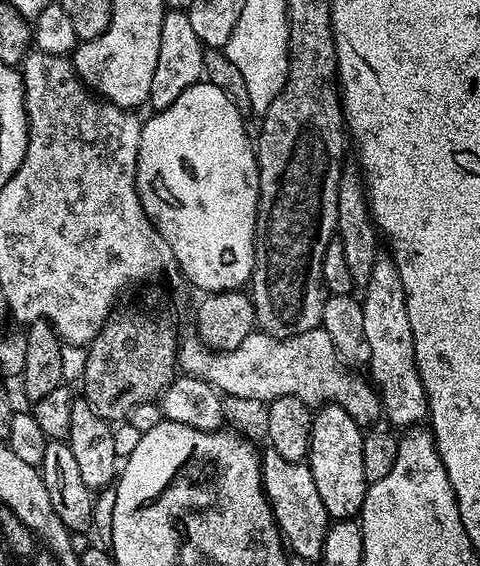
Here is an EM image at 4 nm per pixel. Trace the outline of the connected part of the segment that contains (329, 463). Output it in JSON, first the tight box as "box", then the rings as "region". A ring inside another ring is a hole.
{"box":[305,404,369,521],"region":[[[335,404],[322,405],[314,413],[311,449],[305,462],[311,467],[317,494],[321,494],[321,502],[325,502],[325,510],[332,521],[354,520],[362,513],[369,483],[365,478],[365,466],[361,466],[364,435],[361,425]]]}

